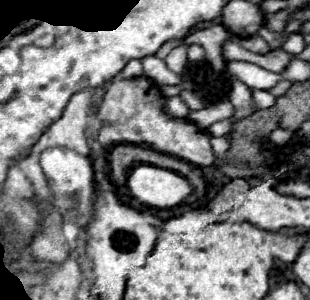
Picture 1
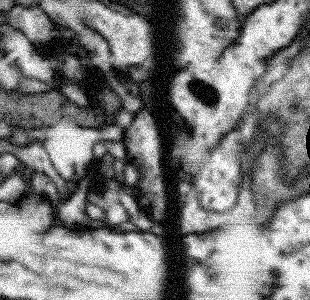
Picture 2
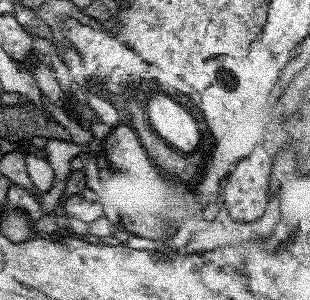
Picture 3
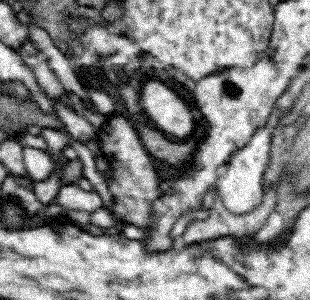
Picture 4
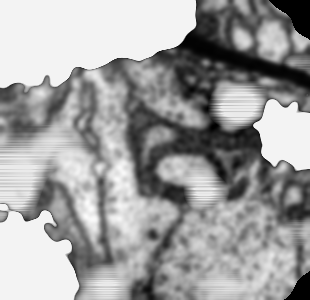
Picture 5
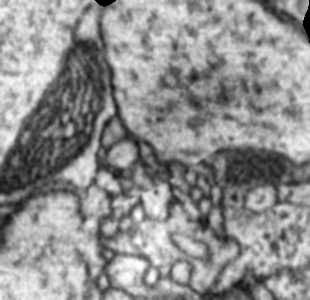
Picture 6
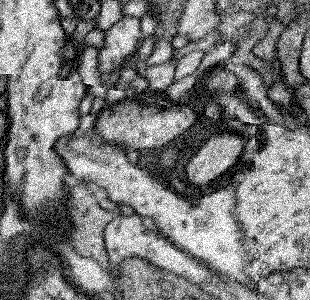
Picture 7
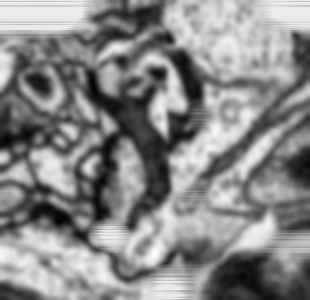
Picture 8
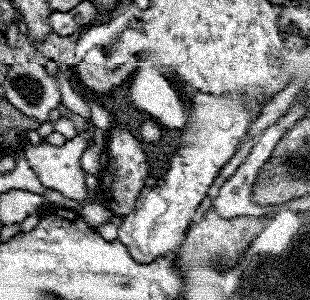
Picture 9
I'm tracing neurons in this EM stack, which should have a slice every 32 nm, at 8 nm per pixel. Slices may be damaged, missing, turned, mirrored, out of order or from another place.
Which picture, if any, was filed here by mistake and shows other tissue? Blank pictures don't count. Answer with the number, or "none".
6

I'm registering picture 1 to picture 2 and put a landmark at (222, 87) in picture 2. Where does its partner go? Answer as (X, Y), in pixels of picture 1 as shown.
(111, 255)

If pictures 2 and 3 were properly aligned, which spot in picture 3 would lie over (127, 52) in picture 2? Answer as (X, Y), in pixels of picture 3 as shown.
(97, 65)

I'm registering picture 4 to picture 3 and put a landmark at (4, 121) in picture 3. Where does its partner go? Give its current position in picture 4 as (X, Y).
(0, 110)

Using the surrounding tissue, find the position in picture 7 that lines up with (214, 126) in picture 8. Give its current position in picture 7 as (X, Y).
(185, 210)

